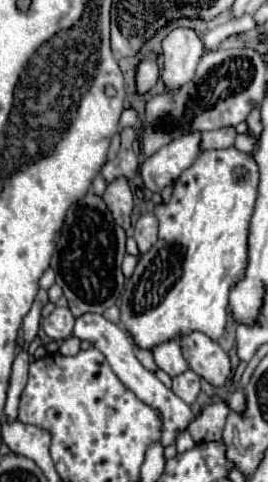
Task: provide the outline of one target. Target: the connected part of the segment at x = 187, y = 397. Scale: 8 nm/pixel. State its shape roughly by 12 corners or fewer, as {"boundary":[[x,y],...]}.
{"boundary":[[186,369],[172,377],[172,391],[192,405],[200,393],[200,377]]}

